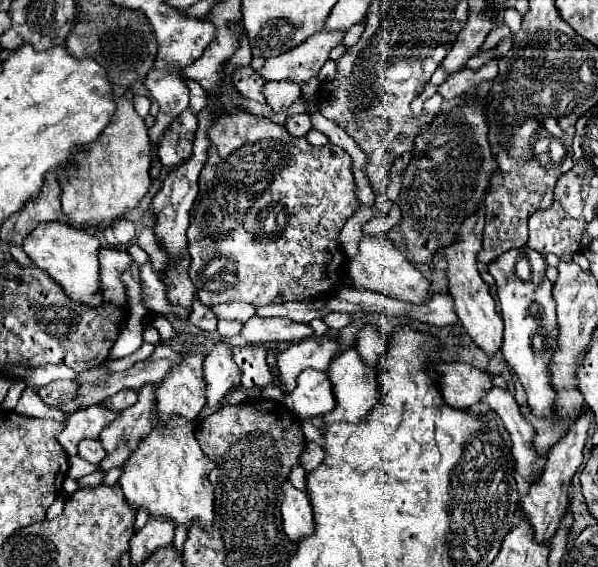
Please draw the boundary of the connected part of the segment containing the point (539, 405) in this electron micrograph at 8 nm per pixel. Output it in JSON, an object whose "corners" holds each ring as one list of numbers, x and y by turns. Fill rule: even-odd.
{"corners":[[525,246,521,250,515,250,519,256,527,256,531,264,531,280,523,282,515,270,513,270,513,250,501,254,491,266,489,272,497,282,497,296,501,302,501,316,505,322,503,330,503,344,501,344,501,354,503,360,507,362,509,368,515,370,515,376,519,378,521,386,525,388,527,394,527,406,535,418,545,418,551,424,559,420,557,408,555,408,555,388,551,384,551,372,549,366,553,362,553,354,559,348,557,342,557,318,555,318,555,300,553,300,553,284,545,276,545,258,543,254,535,252,533,248],[537,302,539,304,539,314,531,314,529,306],[533,336,551,336,555,338,533,338]]}

